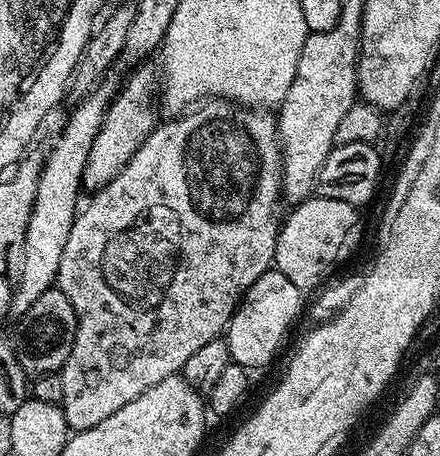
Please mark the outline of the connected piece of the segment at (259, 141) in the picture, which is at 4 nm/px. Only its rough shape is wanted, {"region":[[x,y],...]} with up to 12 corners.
{"region":[[276,115],[160,121],[76,213],[75,432],[272,269]]}

